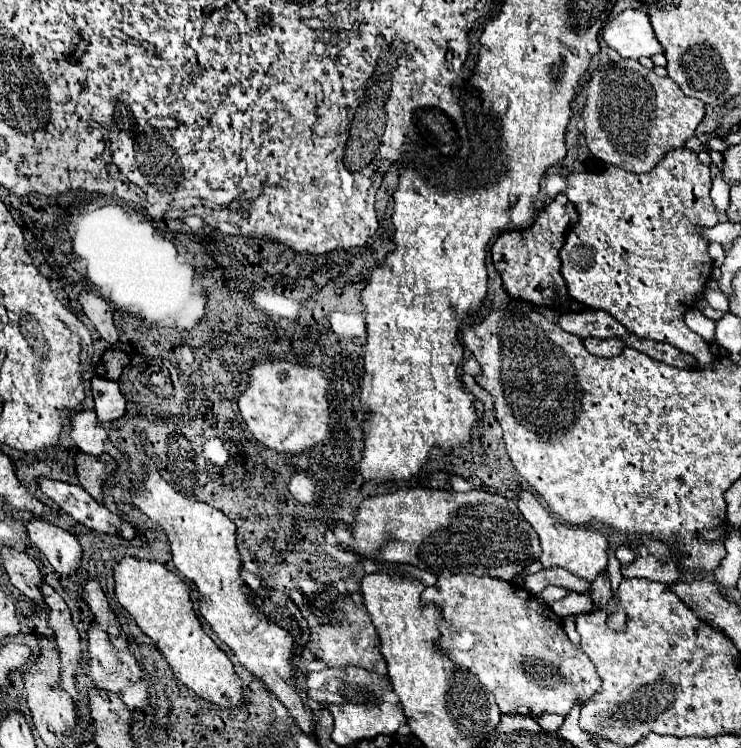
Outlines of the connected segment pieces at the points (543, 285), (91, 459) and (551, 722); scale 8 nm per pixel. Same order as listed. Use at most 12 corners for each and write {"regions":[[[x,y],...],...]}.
{"regions":[[[564,194],[492,258],[512,298],[550,306],[566,290],[558,252],[578,222]],[[76,452],[80,486],[102,502],[102,482],[116,468],[108,454]],[[558,714],[540,716],[538,722],[544,730],[556,732],[562,724]]]}

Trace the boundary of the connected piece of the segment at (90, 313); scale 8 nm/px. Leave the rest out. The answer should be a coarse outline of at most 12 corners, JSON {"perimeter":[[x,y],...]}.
{"perimeter":[[82,292],[78,302],[96,332],[118,342],[112,308],[104,298]]}

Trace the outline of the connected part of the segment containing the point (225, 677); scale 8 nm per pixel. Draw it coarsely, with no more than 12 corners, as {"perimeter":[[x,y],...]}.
{"perimeter":[[160,562],[114,566],[120,606],[186,688],[246,704],[232,662],[200,626],[190,586]]}

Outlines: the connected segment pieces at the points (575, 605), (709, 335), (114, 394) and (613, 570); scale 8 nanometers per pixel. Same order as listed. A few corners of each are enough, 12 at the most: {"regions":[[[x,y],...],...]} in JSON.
{"regions":[[[570,591],[551,608],[555,614],[586,614],[590,594]],[[698,310],[686,312],[684,321],[706,342],[714,340],[714,320]],[[90,380],[94,410],[100,422],[126,412],[126,400],[116,382]],[[608,546],[609,556],[607,573],[612,593],[616,595],[623,580],[621,564],[614,556],[614,550]]]}

